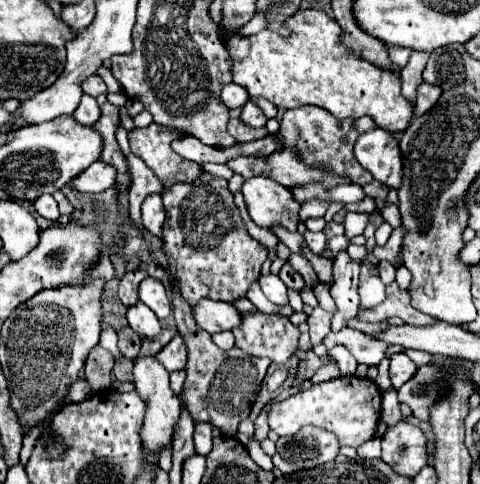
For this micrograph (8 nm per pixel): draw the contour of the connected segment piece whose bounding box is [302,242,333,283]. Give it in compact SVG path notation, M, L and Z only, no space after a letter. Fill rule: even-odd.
M305 242L305 247L303 247L302 255L311 261L315 272L317 273L318 279L321 283L328 282L332 277L332 265L333 261L331 259L326 259L319 257L319 255L314 254Z

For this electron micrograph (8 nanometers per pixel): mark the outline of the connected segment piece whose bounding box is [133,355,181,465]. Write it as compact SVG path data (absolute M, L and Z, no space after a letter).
M143 355L143 357L133 359L133 383L135 383L135 391L147 403L147 415L145 415L145 423L141 429L141 437L143 437L147 461L151 465L153 461L159 459L159 449L165 447L173 439L173 425L177 423L177 417L179 417L181 399L173 395L169 387L169 373L163 369L163 365L153 355Z

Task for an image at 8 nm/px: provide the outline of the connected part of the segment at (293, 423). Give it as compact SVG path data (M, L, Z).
M345 375L331 381L311 385L279 403L273 403L269 411L269 427L285 437L297 433L305 425L321 427L337 435L339 445L349 445L353 449L361 447L377 433L377 423L381 415L381 391L371 379L361 379L357 375Z

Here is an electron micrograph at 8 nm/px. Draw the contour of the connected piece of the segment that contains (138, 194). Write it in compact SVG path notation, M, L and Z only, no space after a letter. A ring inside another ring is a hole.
M119 125L117 133L115 133L119 147L127 159L129 165L129 175L131 175L131 185L129 185L129 215L133 219L135 225L141 225L141 203L149 193L161 193L163 187L159 183L159 179L155 177L155 173L139 159L131 153L129 149L129 141L127 141L127 131Z

